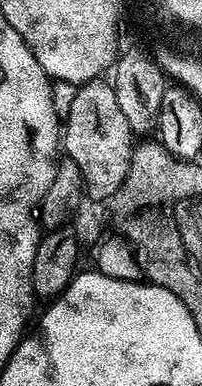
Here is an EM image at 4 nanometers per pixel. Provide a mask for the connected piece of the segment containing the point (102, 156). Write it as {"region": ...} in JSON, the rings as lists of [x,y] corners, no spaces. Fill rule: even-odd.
{"region":[[[93,81],[91,83],[85,83],[75,88],[76,96],[68,103],[68,119],[66,115],[66,122],[62,127],[62,151],[67,158],[74,161],[74,165],[78,165],[78,169],[82,173],[84,178],[84,190],[87,198],[100,199],[100,201],[106,201],[110,197],[114,197],[114,193],[118,193],[118,189],[122,189],[122,185],[126,181],[126,173],[130,169],[130,161],[132,160],[132,152],[134,150],[134,134],[128,121],[126,121],[125,114],[122,113],[121,106],[118,105],[118,97],[115,96],[115,89],[111,82],[106,81]]]}

